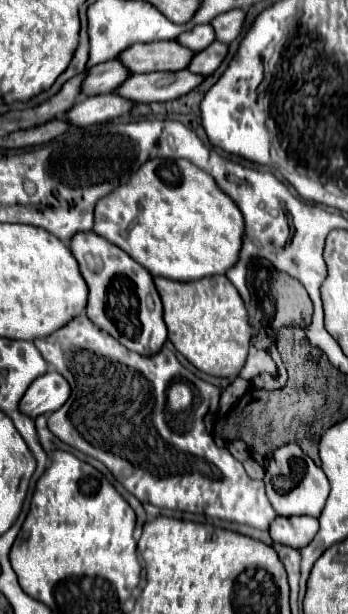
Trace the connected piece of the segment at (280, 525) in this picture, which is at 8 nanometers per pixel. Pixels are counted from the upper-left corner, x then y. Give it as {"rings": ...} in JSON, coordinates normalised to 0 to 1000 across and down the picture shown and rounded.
{"rings":[[[796,840],[773,860],[784,883],[807,883],[842,893],[882,889],[911,870],[911,863],[917,863],[911,844],[888,844],[888,840],[836,840],[836,844]]]}

